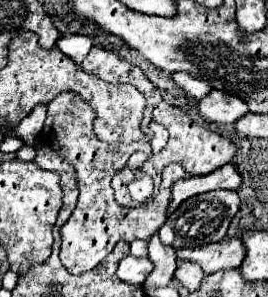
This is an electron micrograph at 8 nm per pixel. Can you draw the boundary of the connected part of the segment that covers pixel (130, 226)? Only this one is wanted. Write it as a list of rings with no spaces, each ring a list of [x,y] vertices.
[[[57,95],[47,105],[47,119],[41,133],[45,135],[45,143],[49,143],[49,137],[53,133],[53,149],[59,151],[67,161],[71,161],[77,173],[79,203],[73,215],[69,217],[69,221],[65,223],[65,227],[61,229],[61,263],[73,275],[81,275],[97,267],[113,251],[117,241],[131,243],[133,239],[149,239],[167,219],[167,207],[171,201],[173,183],[187,177],[187,171],[181,165],[177,163],[167,165],[163,171],[161,189],[153,201],[147,201],[137,209],[117,205],[111,191],[111,177],[119,169],[123,169],[131,153],[135,153],[135,143],[107,145],[97,139],[91,125],[93,125],[93,111],[81,97]]]

